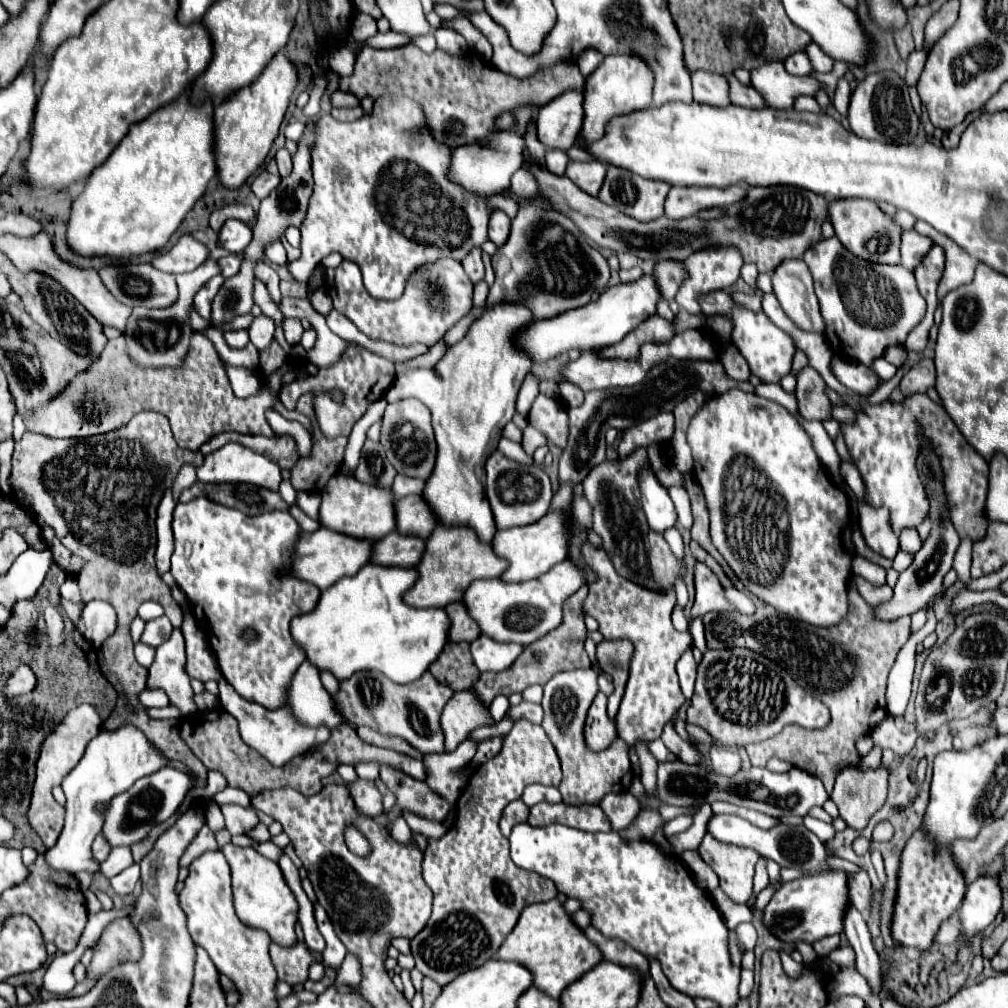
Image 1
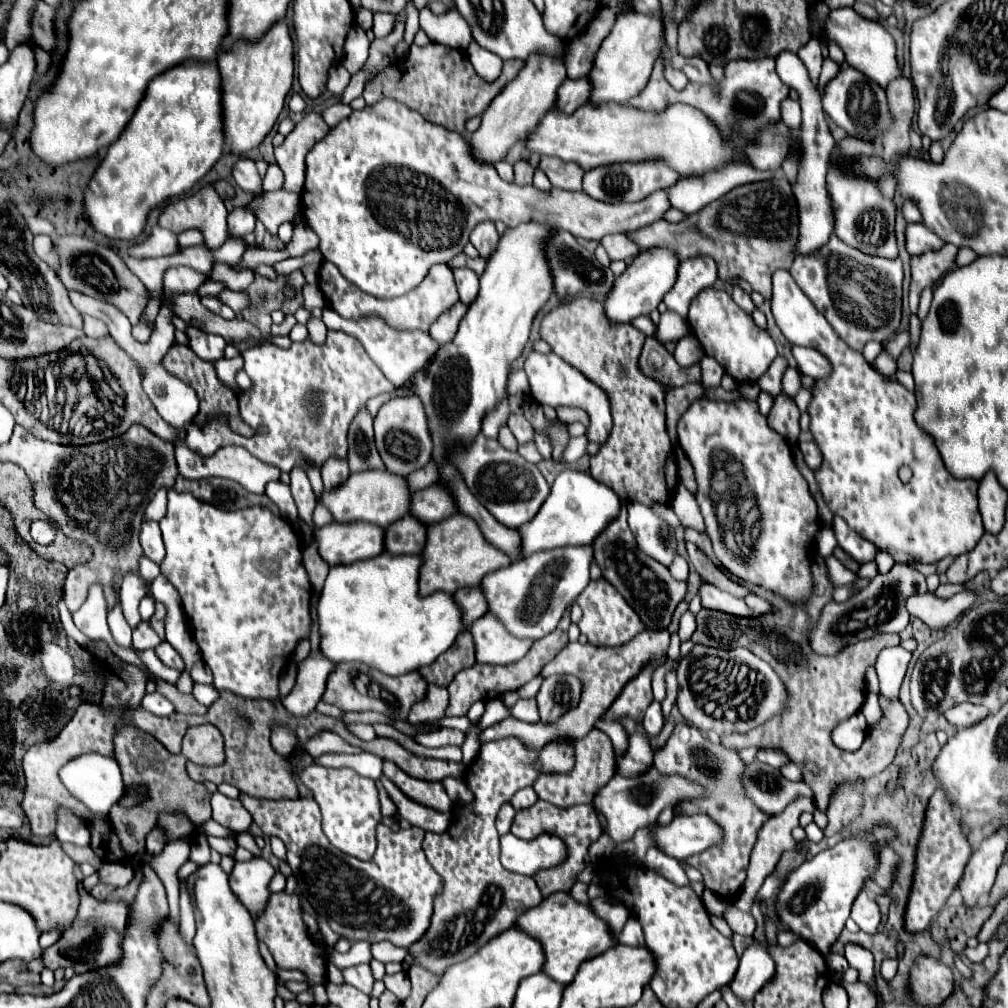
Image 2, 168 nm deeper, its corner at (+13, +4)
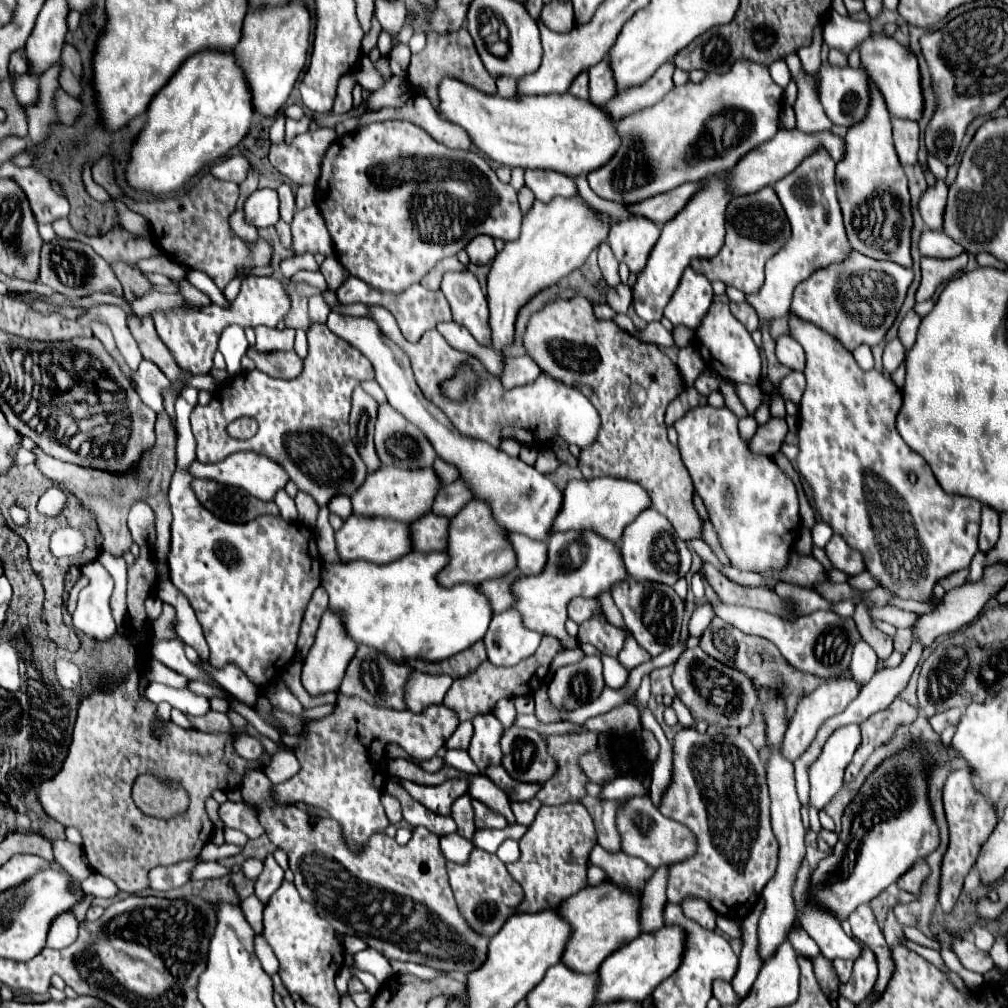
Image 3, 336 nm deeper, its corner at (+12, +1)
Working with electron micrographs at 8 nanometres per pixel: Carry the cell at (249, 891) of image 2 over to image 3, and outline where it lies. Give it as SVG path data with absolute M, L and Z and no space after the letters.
M246 859L242 863L242 873L244 873L244 877L248 881L256 881L258 875L262 873L262 861L258 861L258 859Z

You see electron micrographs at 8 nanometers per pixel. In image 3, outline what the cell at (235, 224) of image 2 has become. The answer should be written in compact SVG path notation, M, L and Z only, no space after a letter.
M258 189L244 203L244 217L256 229L272 227L280 219L278 195L274 189Z

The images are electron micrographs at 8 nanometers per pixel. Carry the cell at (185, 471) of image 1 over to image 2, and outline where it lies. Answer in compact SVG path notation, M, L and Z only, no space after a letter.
M161 488L155 498L149 502L147 510L145 510L145 516L143 516L143 522L147 520L153 520L153 522L159 522L163 516L165 516L165 510L167 510L167 490Z

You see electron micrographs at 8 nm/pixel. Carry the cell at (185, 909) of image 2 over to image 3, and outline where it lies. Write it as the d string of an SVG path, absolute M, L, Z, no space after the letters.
M216 861L198 863L198 867L194 867L192 873L190 873L190 881L196 881L196 879L210 879L210 877L214 877L212 871L218 871L218 877L222 877L222 875L226 875L230 869L224 867L224 865L220 865L220 863L216 863Z

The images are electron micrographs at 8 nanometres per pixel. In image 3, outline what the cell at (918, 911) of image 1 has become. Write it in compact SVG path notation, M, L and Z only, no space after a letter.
M968 767L956 769L956 771L952 771L948 775L948 779L944 783L944 791L942 791L942 801L944 801L950 841L948 841L948 849L944 853L944 859L942 859L938 907L944 913L950 913L954 903L956 903L956 899L958 899L958 895L960 895L964 877L974 867L976 857L978 857L982 845L986 843L988 835L992 833L998 817L996 817L996 811L992 809L992 805L974 789L974 783L970 779L970 769Z

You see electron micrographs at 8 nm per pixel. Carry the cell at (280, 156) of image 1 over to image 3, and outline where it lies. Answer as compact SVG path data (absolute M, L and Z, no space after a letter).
M282 183L278 187L278 197L280 197L280 219L284 219L286 223L292 223L294 217L294 195L290 185Z

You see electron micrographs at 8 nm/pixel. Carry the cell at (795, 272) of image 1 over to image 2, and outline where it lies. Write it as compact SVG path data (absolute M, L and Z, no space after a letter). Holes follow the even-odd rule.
M777 270L773 274L771 310L779 330L791 344L815 348L831 362L831 374L827 378L815 380L811 390L813 398L807 406L807 414L811 418L809 430L823 456L821 466L815 470L815 480L821 488L827 508L835 516L841 516L865 540L871 540L879 550L891 554L895 564L935 564L945 556L959 556L973 550L985 532L977 508L979 484L975 480L957 480L945 470L933 440L915 424L915 394L893 378L881 376L869 362L865 362L861 352L849 348L829 326L829 322L817 312L801 288L797 288L787 270ZM901 466L909 466L913 472L909 484L903 484L897 476Z

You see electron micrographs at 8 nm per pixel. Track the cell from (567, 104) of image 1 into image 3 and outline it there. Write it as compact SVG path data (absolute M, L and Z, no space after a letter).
M602 59L598 65L588 69L590 73L590 83L588 83L588 93L590 93L590 101L598 107L606 105L614 95L616 95L616 87L614 87L614 77L610 75L610 65L608 59Z

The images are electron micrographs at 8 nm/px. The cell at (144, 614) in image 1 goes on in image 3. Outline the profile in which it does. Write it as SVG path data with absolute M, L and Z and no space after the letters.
M150 597L150 599L146 599L146 605L144 607L146 607L148 619L158 619L158 615L162 611L162 601L158 597Z

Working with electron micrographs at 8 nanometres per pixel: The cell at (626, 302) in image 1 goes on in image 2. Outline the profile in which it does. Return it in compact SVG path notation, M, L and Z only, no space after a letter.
M649 248L643 250L629 266L627 270L615 280L613 290L605 298L605 314L611 322L629 322L631 318L637 316L649 316L653 312L663 296L673 288L677 280L677 268L679 268L679 258L677 252L671 248Z

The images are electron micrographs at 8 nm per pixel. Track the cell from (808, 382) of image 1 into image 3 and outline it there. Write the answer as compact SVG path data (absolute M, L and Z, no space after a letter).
M772 417L766 425L758 427L756 435L750 439L750 447L754 447L754 453L776 455L784 443L786 433L788 433L786 421L780 417Z

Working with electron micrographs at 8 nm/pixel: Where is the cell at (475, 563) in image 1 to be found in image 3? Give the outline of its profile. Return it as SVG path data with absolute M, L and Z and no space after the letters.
M472 499L454 519L450 519L448 529L448 547L446 553L450 557L448 565L436 575L442 587L454 587L458 583L478 585L486 579L498 579L516 569L514 551L508 543L506 531L494 521L488 505L480 499Z

